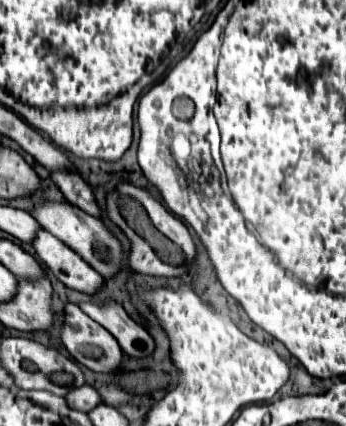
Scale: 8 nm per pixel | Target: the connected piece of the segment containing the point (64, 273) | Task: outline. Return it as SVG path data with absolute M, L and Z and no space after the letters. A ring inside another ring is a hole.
M43 228L37 230L31 246L35 248L39 260L67 288L93 294L101 286L101 282L103 282L101 274L95 272L77 252L73 252L69 246L65 246L51 232L47 232Z

